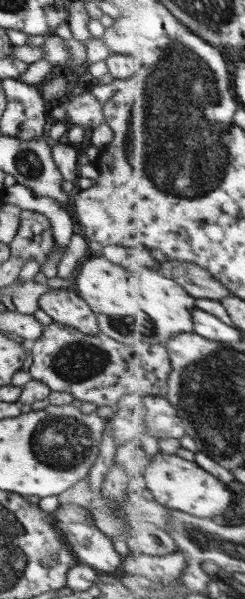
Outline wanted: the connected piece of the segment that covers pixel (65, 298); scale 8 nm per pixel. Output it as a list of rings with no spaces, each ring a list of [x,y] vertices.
[[[73,288],[50,289],[39,298],[39,309],[57,322],[95,335],[100,332],[96,315]]]

